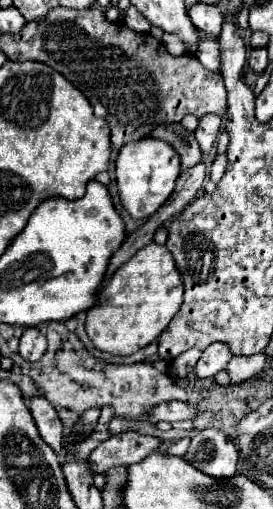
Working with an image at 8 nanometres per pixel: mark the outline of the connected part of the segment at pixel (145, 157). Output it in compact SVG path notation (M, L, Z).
M140 139L126 143L116 159L116 183L122 207L132 219L148 219L174 191L180 175L180 159L176 151L158 139Z

